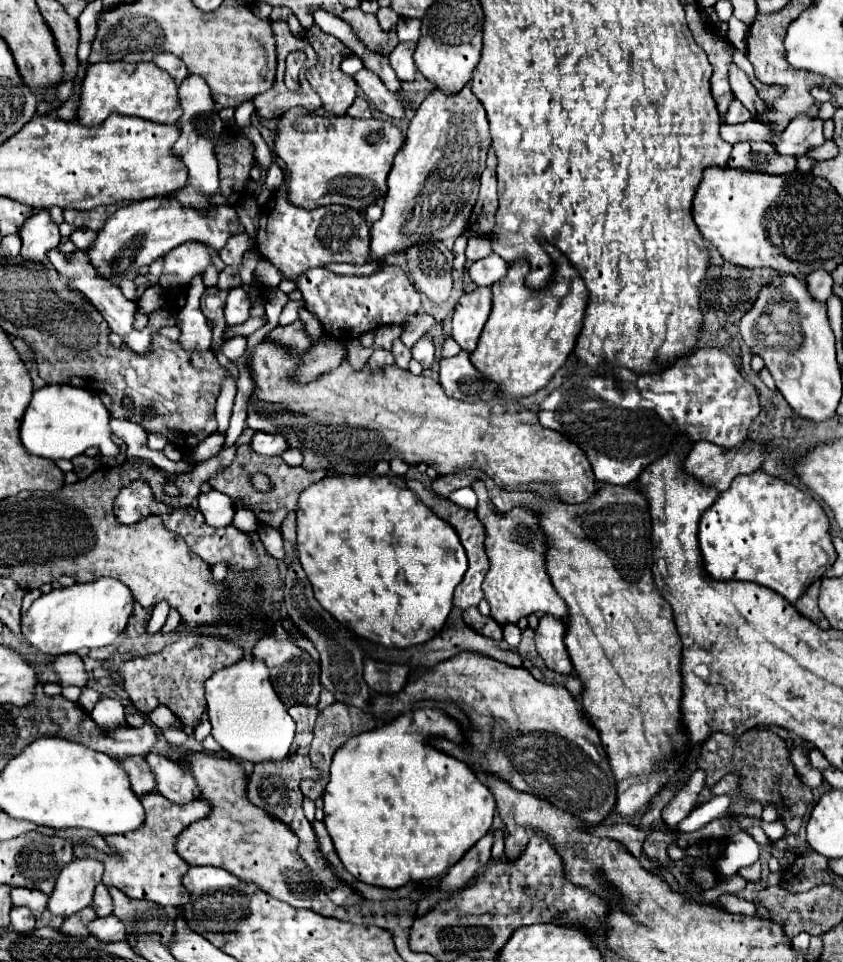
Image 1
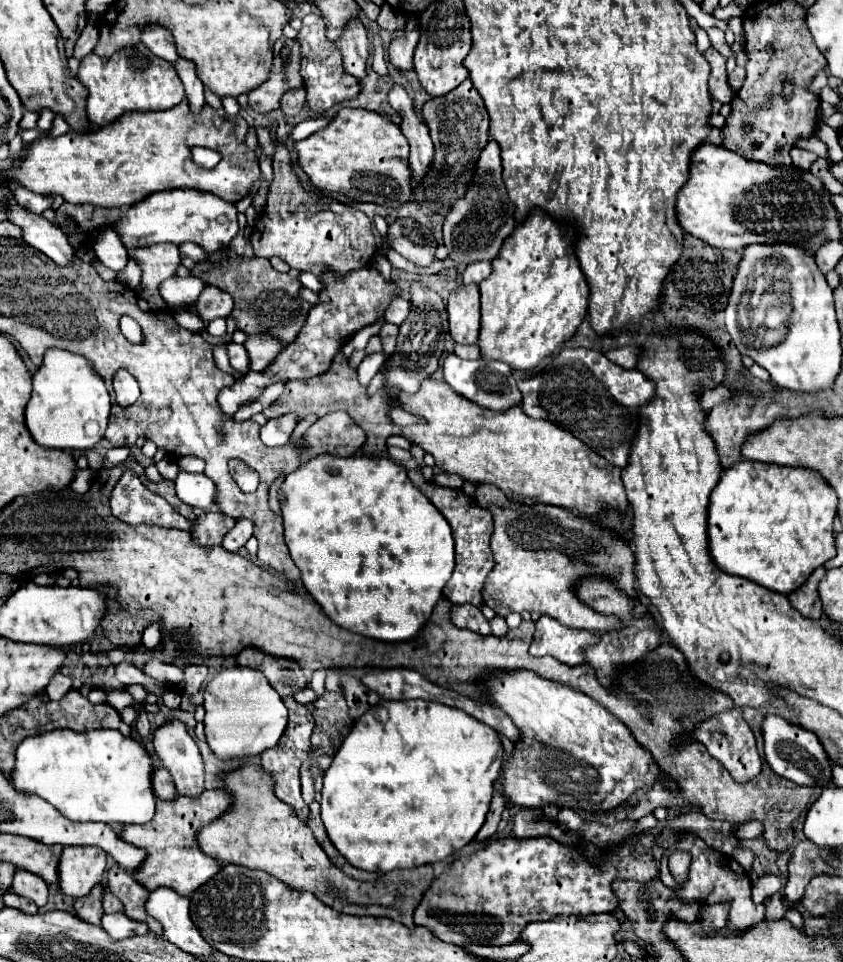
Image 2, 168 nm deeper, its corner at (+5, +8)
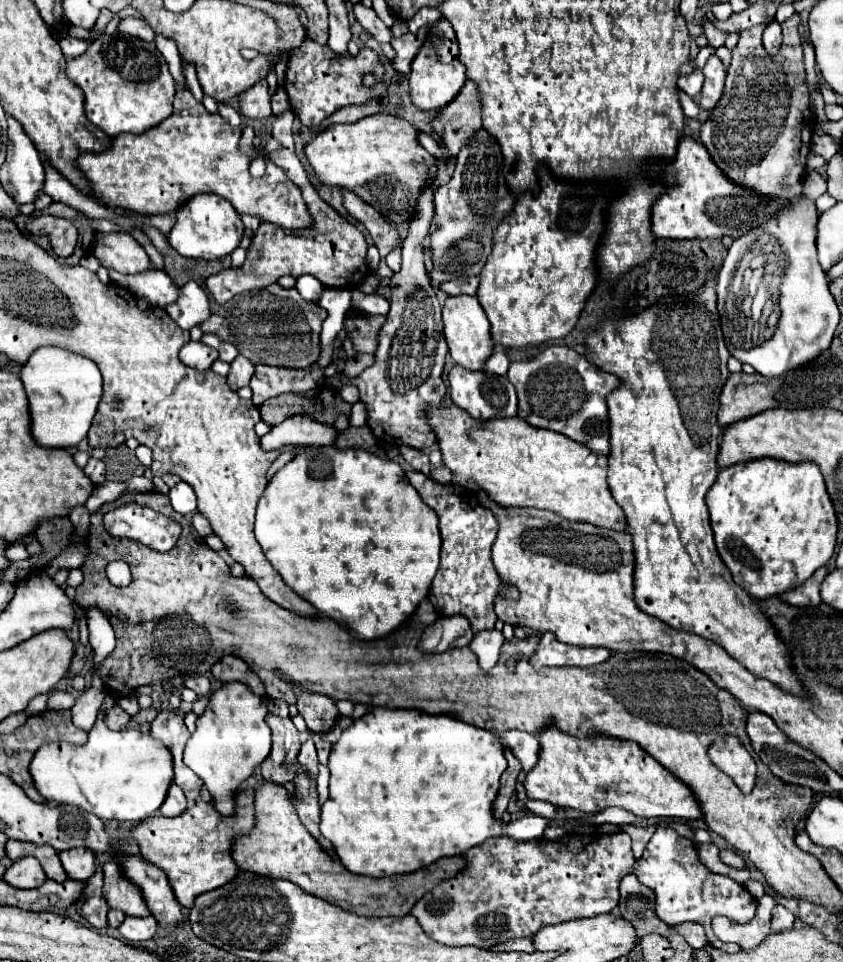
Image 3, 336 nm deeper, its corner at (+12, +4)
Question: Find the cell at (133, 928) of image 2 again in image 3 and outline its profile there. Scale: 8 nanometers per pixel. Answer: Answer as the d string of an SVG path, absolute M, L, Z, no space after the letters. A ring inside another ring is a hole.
M150 914L146 918L134 918L134 916L128 916L126 922L118 928L122 938L126 940L134 940L134 942L144 942L144 940L150 940L154 934L156 934L156 928L158 928L158 922L156 918Z

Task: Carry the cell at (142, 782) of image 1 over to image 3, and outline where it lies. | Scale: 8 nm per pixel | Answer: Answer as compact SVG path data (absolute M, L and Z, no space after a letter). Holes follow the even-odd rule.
M172 784L170 790L168 790L168 798L164 800L164 806L160 806L160 814L178 816L178 814L182 814L186 810L186 806L188 804L186 804L184 792L176 784Z

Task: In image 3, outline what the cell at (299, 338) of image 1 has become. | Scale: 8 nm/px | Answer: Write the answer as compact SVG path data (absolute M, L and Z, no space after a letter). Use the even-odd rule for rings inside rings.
M242 354L230 364L230 372L228 372L228 386L230 390L240 390L244 386L248 386L250 378L254 372L254 364L250 360L246 360Z

